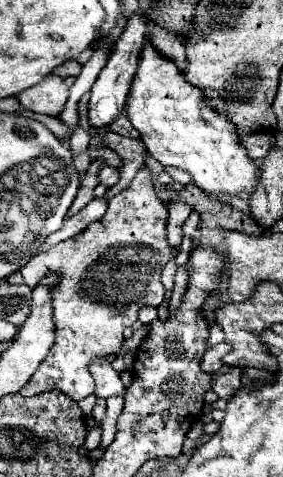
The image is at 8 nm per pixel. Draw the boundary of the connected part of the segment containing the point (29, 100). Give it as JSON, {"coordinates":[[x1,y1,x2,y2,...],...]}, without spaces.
{"coordinates":[[48,75,38,85,24,89,24,93,20,93,18,99,22,109,26,111,58,117,68,101,68,87,62,77]]}

